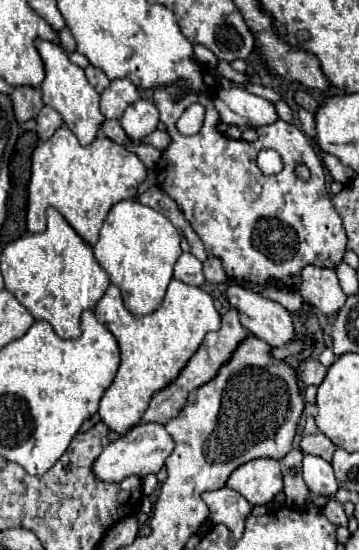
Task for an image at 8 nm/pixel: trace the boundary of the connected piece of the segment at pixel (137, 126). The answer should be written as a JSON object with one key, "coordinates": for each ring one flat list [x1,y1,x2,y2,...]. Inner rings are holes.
{"coordinates":[[145,99,129,105,121,117,121,127,131,139,147,137,157,129,157,123,159,123,159,111,151,101]]}

